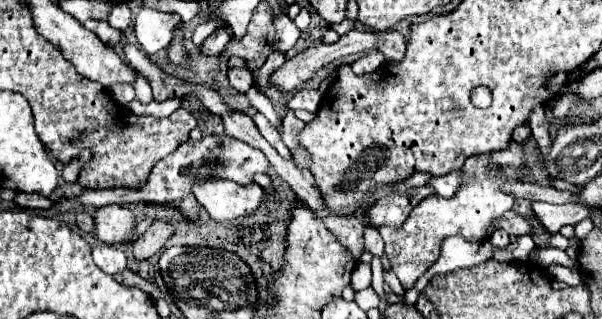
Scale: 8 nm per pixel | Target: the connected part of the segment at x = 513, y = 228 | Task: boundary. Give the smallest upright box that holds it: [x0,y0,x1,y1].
[495,210,531,236]

